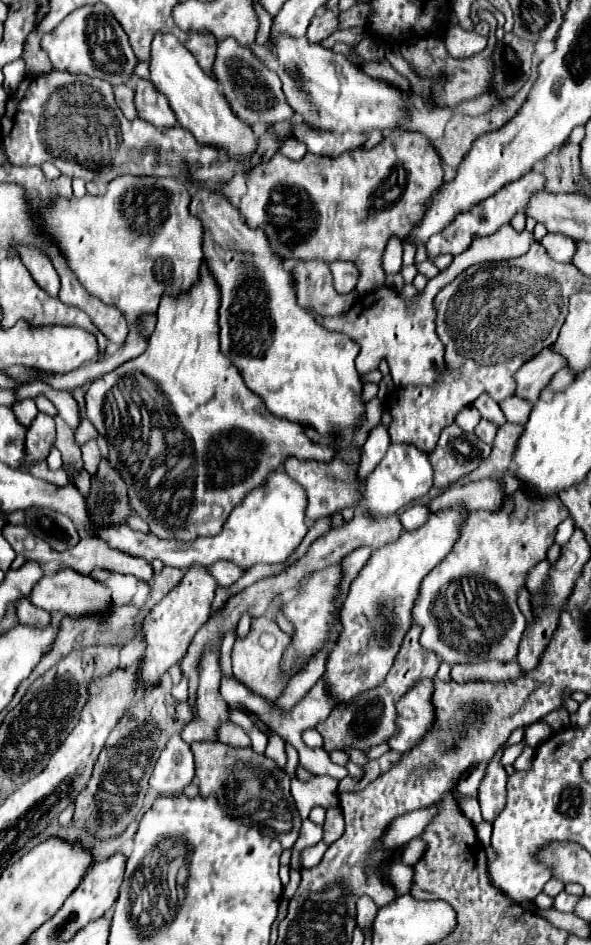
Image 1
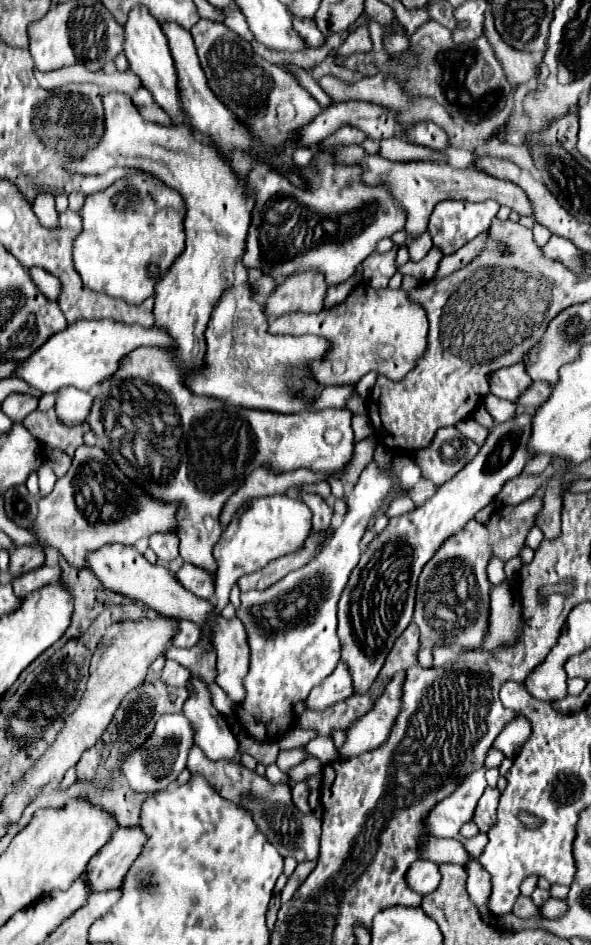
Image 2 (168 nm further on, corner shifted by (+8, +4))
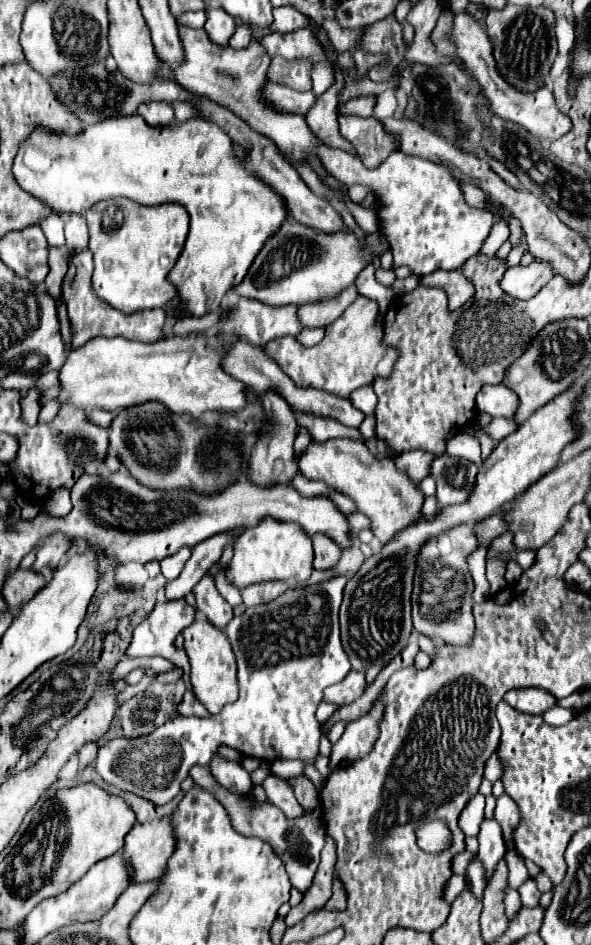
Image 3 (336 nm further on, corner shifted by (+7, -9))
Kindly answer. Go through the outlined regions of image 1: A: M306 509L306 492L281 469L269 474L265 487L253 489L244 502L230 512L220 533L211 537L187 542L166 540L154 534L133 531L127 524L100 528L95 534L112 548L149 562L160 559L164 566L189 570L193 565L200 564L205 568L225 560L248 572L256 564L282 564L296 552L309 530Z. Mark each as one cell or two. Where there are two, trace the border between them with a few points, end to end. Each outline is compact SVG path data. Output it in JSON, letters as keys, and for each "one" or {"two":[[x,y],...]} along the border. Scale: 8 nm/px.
{"A":"one"}

